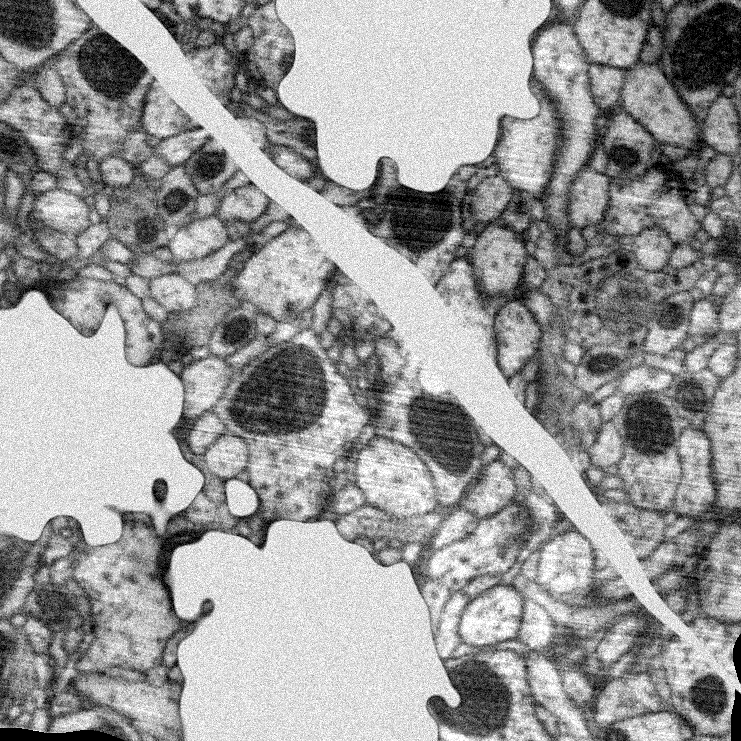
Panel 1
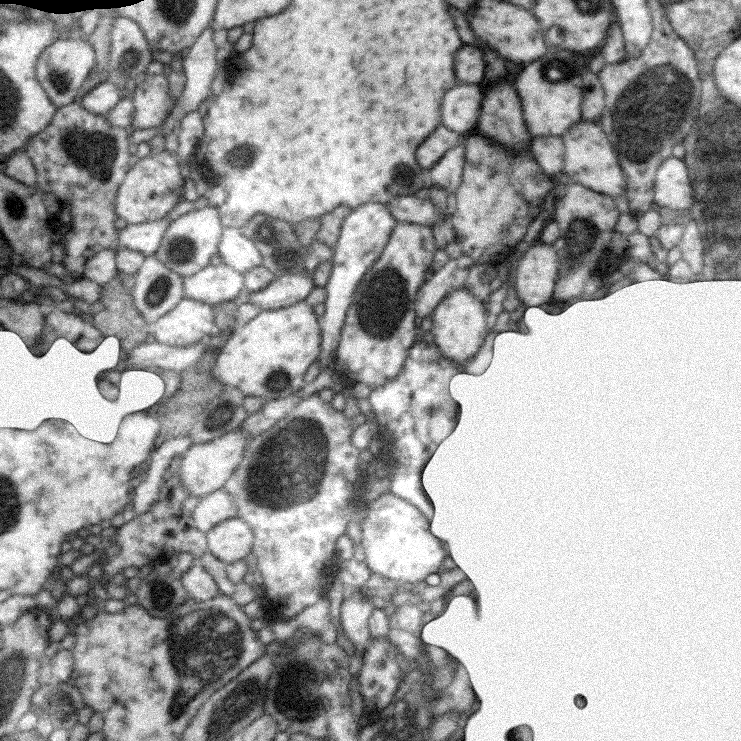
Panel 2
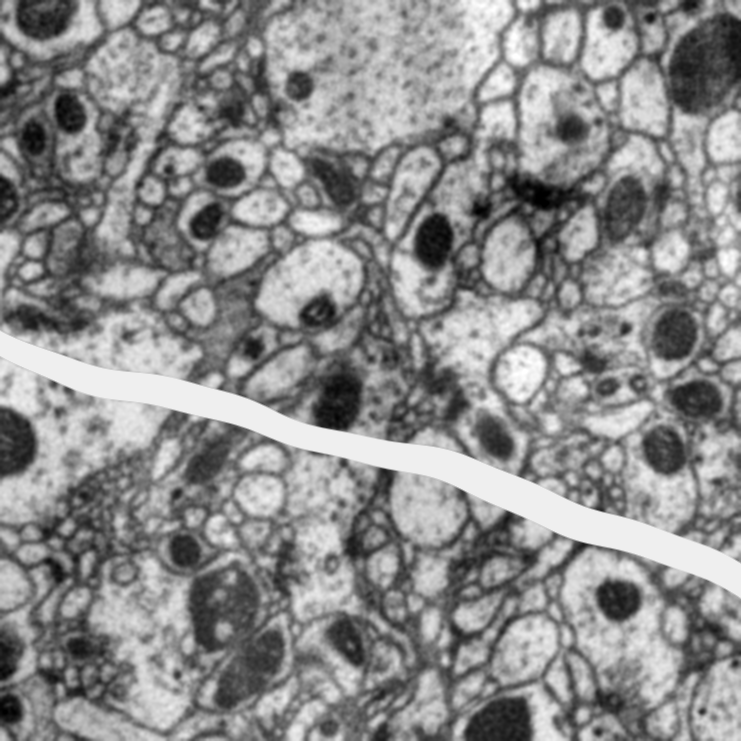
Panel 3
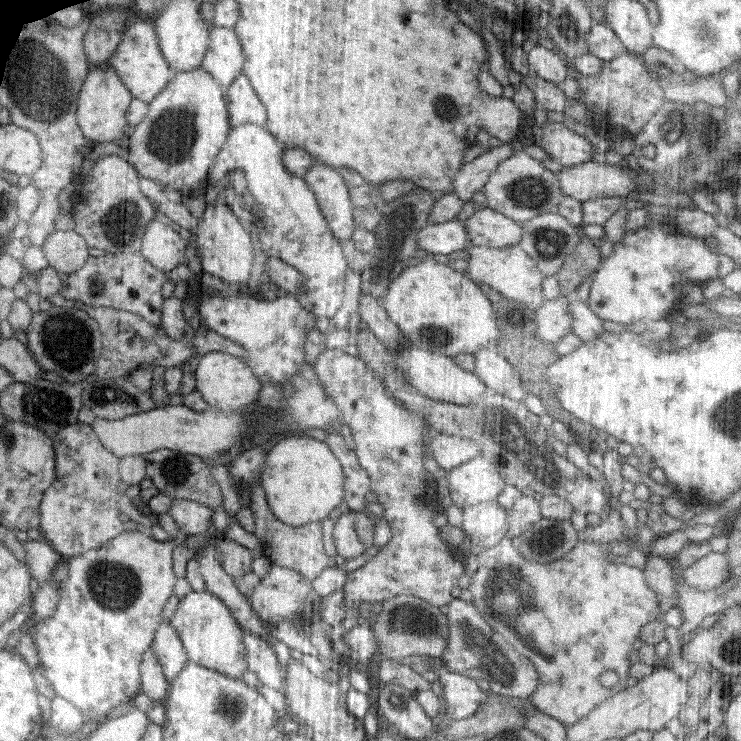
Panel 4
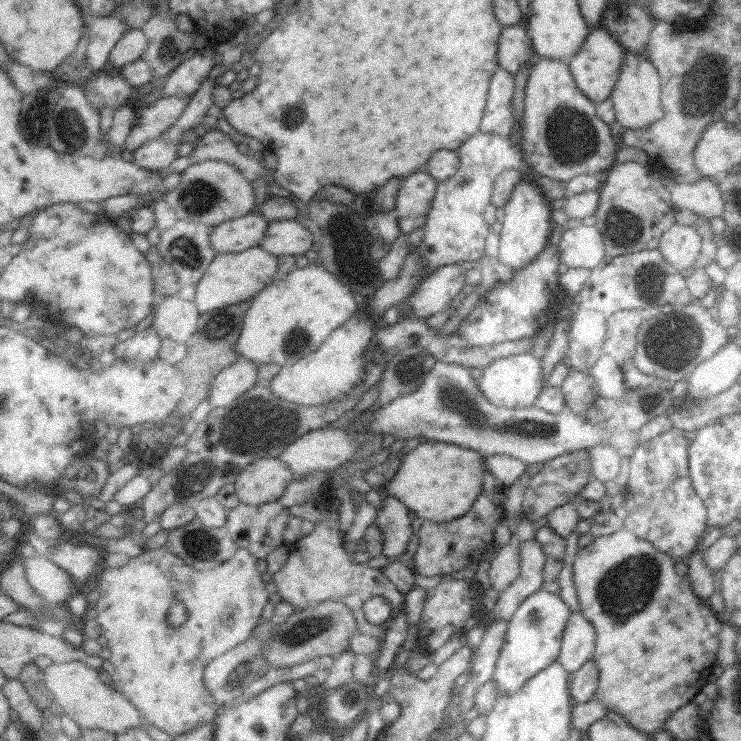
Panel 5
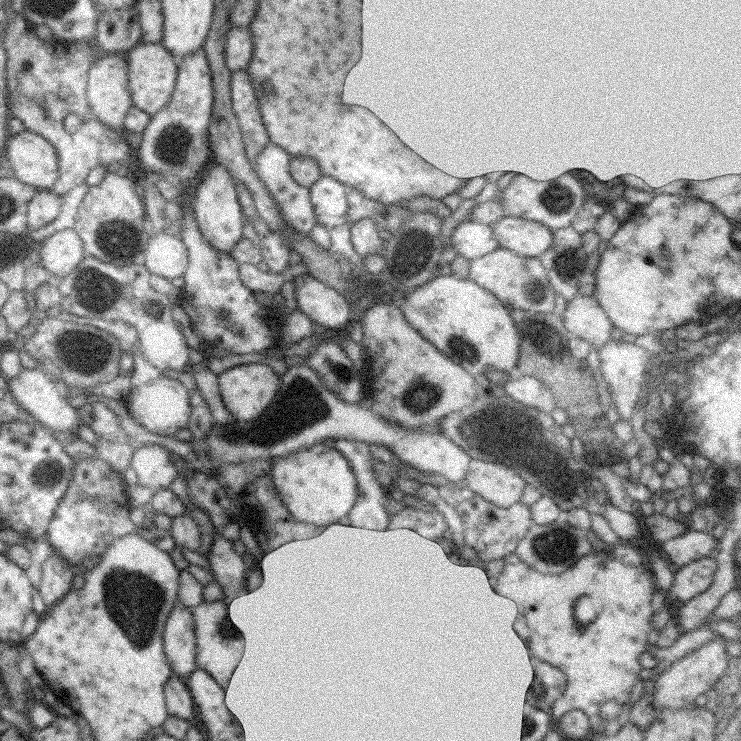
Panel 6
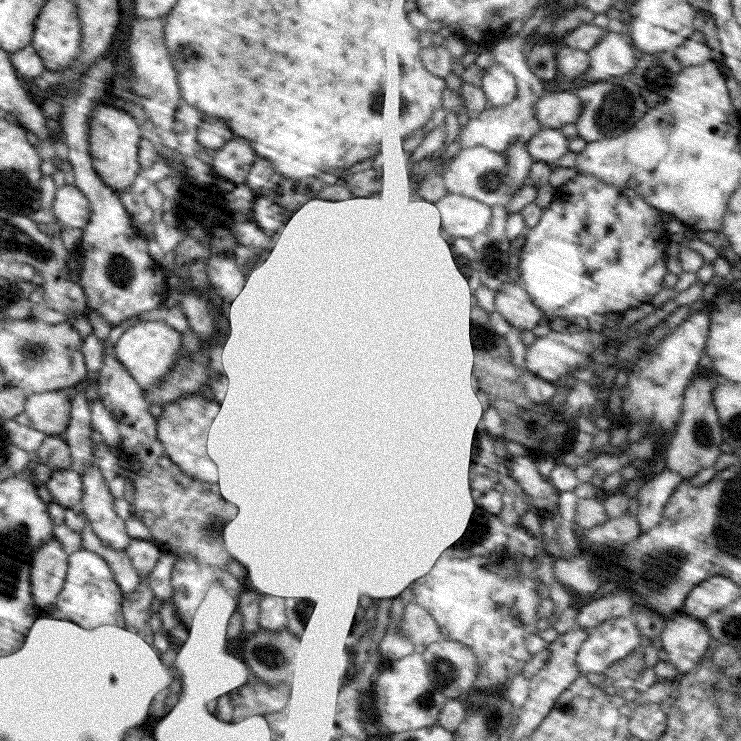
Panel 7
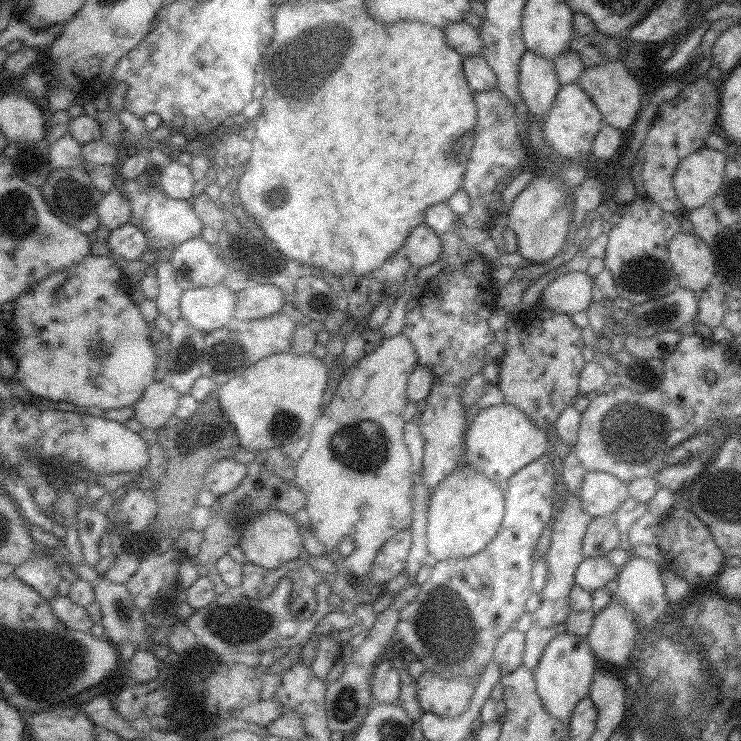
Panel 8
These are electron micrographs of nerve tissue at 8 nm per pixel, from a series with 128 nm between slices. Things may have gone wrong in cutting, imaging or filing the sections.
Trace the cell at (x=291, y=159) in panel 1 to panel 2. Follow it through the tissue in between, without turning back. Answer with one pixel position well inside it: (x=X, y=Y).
(x=237, y=251)

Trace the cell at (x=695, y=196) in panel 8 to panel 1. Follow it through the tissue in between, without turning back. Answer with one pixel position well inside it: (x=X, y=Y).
(x=723, y=132)

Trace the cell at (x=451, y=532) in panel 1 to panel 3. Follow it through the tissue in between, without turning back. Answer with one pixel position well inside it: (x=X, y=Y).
(x=498, y=569)

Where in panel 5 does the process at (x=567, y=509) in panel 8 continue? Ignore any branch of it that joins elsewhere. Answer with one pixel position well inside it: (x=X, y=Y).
(x=532, y=558)

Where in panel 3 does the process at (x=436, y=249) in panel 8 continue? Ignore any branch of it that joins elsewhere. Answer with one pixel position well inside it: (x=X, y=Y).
(x=415, y=174)

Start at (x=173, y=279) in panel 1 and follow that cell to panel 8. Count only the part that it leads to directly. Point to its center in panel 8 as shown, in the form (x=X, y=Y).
(x=162, y=400)

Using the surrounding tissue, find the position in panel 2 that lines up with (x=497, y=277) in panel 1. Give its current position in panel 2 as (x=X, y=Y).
(x=454, y=362)

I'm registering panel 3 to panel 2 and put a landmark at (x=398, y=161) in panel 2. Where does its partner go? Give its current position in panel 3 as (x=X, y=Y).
(x=455, y=95)

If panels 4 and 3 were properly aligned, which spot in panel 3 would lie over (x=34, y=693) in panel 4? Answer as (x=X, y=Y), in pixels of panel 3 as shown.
(x=702, y=706)

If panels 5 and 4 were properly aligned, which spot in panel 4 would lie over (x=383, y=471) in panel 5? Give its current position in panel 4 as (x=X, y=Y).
(x=357, y=471)

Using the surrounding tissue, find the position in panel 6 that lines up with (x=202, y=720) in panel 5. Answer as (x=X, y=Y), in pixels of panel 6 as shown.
(x=561, y=717)

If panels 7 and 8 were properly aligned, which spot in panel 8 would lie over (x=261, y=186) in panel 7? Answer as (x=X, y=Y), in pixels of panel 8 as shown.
(x=393, y=272)

